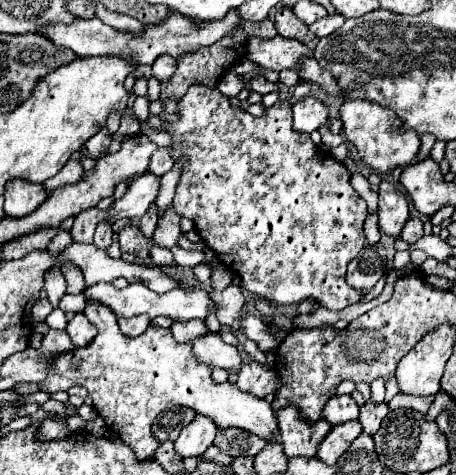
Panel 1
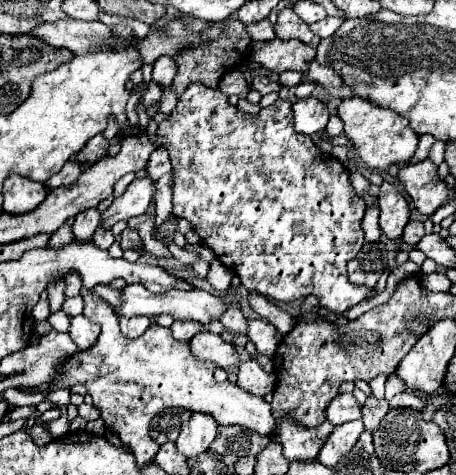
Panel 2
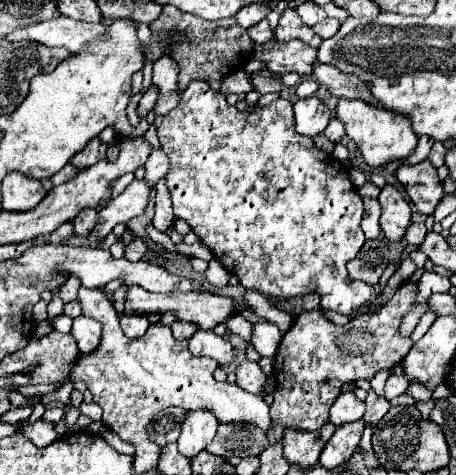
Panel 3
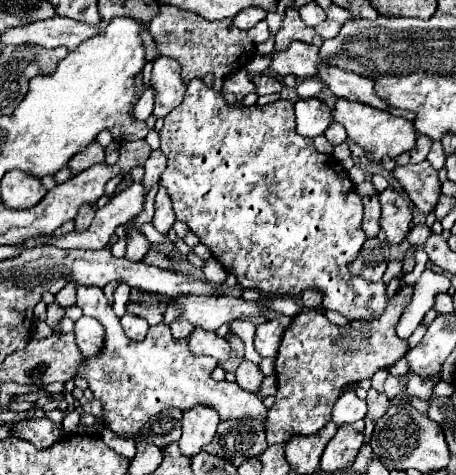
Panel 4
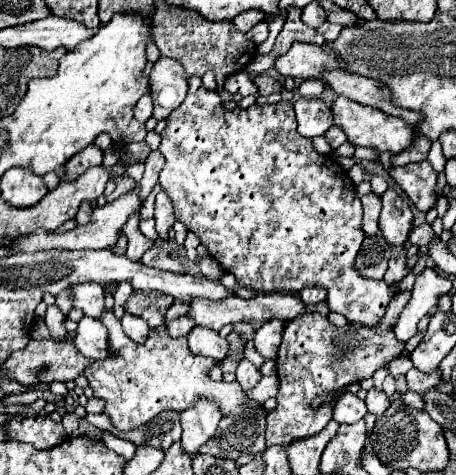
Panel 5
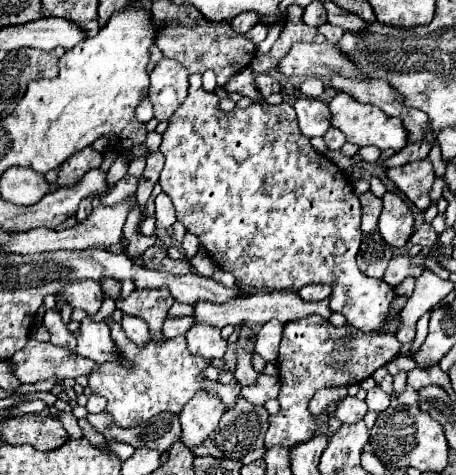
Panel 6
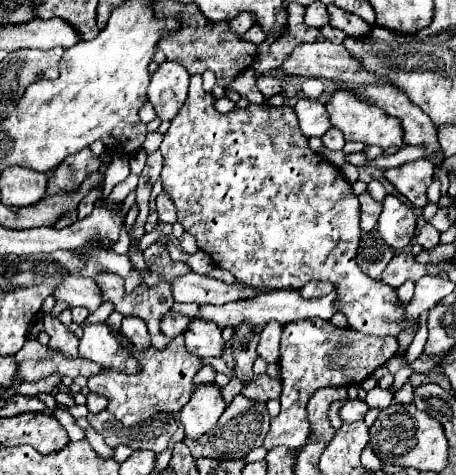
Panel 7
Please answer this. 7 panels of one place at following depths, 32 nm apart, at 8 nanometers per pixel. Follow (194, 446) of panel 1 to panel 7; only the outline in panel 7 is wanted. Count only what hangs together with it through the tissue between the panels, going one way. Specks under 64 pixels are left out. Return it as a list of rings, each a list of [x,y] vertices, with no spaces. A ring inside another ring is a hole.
[[[204,384],[194,390],[190,402],[180,410],[180,420],[186,428],[186,438],[198,440],[212,430],[224,412],[226,402],[220,396],[220,386]]]

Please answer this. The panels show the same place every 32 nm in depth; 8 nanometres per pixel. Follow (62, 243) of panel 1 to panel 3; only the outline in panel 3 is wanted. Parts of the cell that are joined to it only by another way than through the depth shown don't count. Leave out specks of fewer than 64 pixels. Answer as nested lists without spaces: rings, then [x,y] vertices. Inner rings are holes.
[[[66,222],[66,224],[62,224],[60,228],[56,228],[56,232],[48,238],[54,246],[58,246],[60,244],[60,240],[64,240],[64,238],[68,238],[70,234],[74,232],[74,228],[72,228],[72,222]]]

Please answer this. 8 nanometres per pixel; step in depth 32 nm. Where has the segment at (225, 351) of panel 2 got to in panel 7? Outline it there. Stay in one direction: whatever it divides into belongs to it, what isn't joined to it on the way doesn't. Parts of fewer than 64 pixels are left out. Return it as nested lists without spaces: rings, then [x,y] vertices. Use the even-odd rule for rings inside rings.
[[[192,318],[188,324],[188,330],[184,332],[184,340],[186,340],[188,352],[200,358],[222,356],[224,340],[222,340],[222,328],[218,324],[210,324],[200,318]]]

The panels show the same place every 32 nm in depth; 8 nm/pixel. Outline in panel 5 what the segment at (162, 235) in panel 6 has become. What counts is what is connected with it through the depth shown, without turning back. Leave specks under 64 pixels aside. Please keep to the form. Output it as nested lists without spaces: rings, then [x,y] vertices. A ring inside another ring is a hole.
[[[160,192],[160,194],[156,196],[156,214],[154,214],[154,220],[156,220],[156,232],[158,232],[158,236],[160,236],[164,242],[168,242],[168,240],[170,240],[168,230],[172,228],[172,224],[176,222],[176,218],[174,218],[172,202],[170,202],[170,198],[168,198],[164,192]]]

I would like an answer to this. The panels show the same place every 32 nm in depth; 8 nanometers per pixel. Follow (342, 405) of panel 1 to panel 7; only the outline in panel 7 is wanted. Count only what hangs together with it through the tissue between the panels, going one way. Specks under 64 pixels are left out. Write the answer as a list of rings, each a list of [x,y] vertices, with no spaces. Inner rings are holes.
[[[348,400],[344,406],[342,406],[342,410],[340,410],[340,416],[342,416],[342,420],[344,422],[358,422],[358,420],[364,420],[364,416],[366,416],[366,412],[368,412],[368,404],[364,404],[364,400]]]

